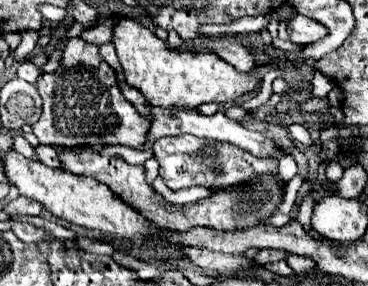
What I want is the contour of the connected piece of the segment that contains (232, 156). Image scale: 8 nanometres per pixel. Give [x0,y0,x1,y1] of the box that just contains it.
[154,134,278,190]

